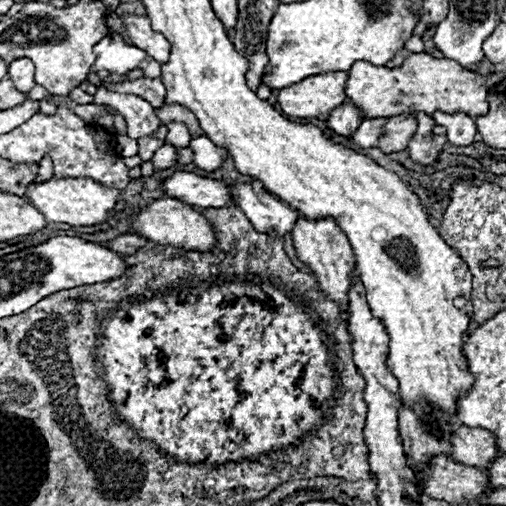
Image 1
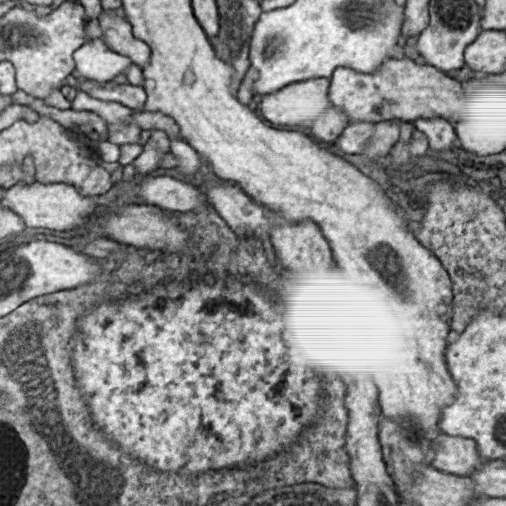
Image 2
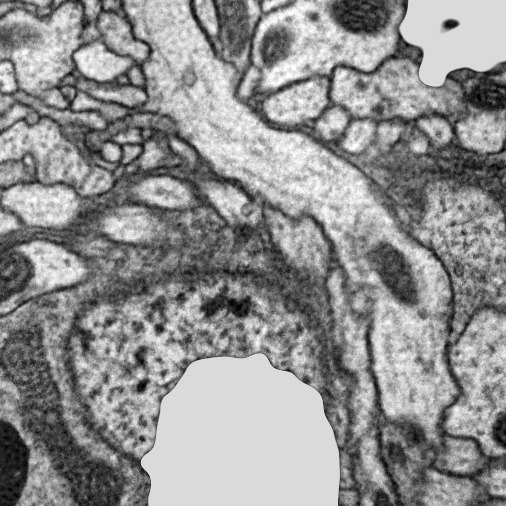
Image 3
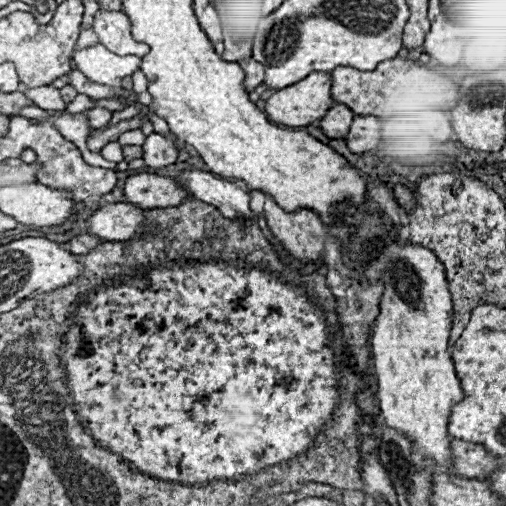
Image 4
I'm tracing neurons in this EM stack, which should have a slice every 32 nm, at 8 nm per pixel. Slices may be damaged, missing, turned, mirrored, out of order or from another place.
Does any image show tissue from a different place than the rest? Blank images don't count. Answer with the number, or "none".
none

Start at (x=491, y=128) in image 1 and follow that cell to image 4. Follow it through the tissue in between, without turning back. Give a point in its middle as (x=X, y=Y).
(x=480, y=122)

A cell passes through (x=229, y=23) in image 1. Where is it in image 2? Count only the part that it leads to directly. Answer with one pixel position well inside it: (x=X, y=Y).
(x=205, y=8)

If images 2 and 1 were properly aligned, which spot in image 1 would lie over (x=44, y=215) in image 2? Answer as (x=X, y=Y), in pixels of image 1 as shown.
(x=64, y=210)

